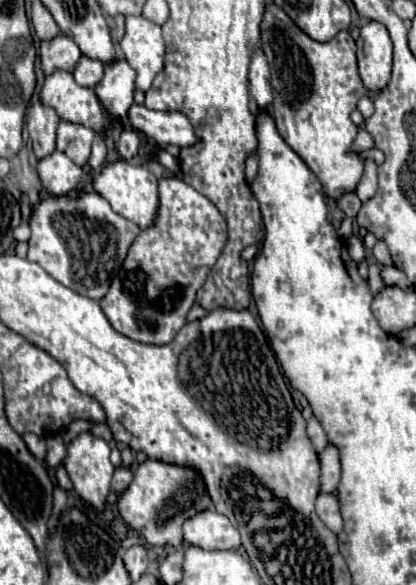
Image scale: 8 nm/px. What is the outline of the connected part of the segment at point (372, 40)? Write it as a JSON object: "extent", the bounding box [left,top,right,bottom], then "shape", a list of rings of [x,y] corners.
{"extent":[357,22,393,90],"shape":[[[367,22],[357,40],[357,60],[363,84],[369,90],[381,90],[391,78],[393,44],[381,22]]]}

